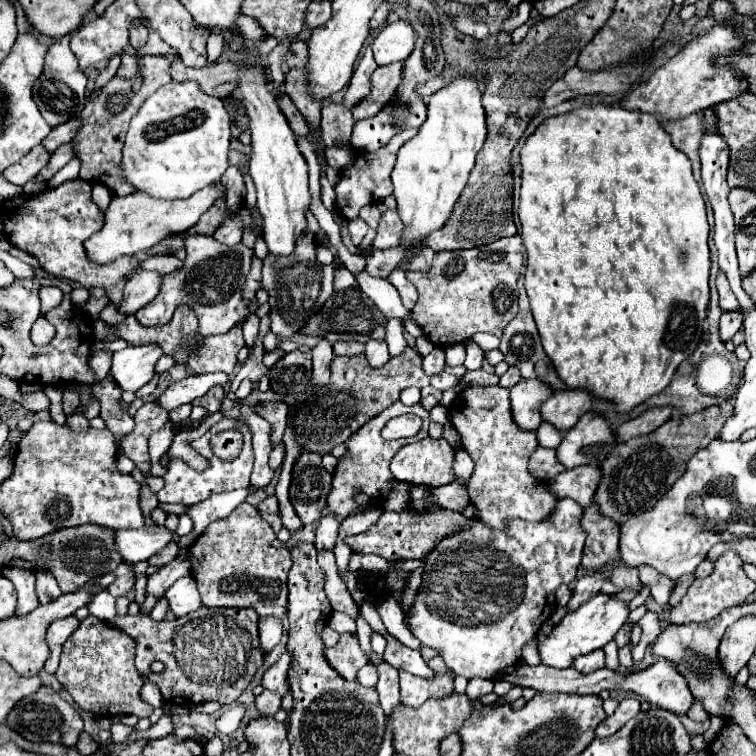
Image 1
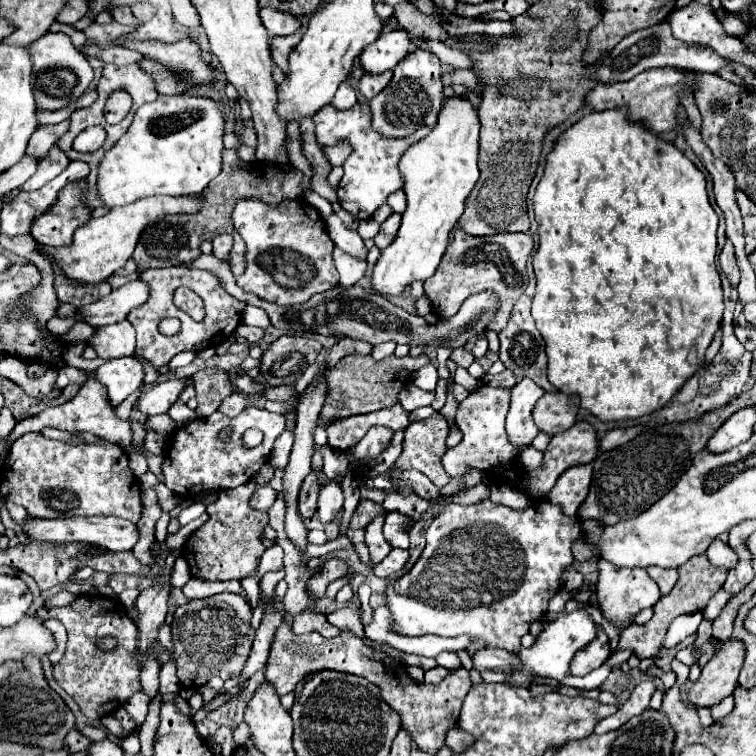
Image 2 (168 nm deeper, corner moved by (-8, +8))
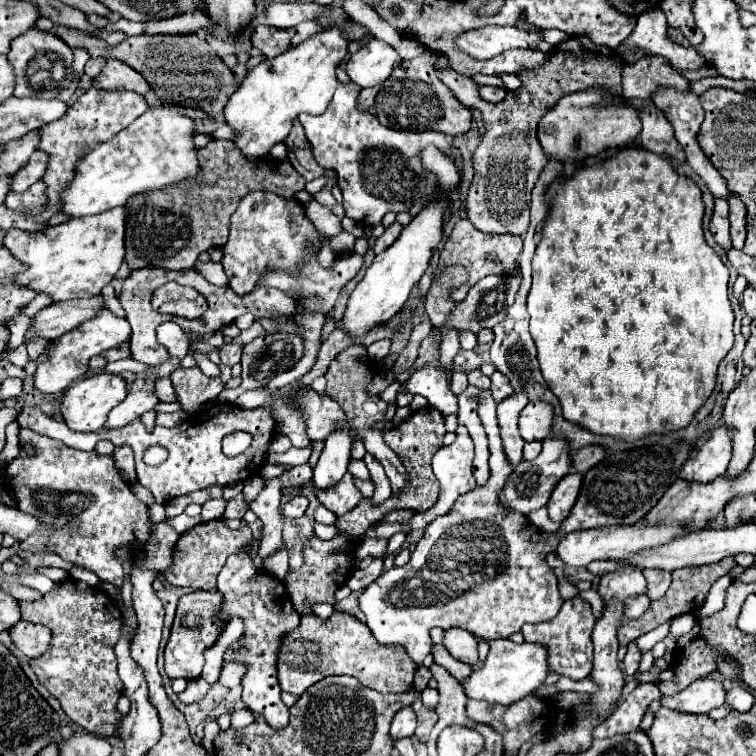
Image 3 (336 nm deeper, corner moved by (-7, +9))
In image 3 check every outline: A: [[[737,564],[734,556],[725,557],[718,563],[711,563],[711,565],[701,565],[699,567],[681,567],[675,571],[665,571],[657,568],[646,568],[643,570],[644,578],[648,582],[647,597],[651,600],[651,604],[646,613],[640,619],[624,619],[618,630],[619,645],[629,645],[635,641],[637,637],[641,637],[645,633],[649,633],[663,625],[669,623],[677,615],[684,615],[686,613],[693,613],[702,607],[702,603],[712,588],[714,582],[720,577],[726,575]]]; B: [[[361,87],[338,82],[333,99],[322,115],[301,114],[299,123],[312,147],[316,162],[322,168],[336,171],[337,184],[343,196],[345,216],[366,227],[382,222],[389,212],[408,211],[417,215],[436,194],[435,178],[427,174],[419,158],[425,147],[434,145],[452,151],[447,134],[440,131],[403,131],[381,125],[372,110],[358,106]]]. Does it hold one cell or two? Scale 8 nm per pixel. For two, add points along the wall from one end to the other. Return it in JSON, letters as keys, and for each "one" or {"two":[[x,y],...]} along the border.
{"A":{"two":[[671,572],[670,584],[665,593],[660,598],[651,601]]},"B":"one"}

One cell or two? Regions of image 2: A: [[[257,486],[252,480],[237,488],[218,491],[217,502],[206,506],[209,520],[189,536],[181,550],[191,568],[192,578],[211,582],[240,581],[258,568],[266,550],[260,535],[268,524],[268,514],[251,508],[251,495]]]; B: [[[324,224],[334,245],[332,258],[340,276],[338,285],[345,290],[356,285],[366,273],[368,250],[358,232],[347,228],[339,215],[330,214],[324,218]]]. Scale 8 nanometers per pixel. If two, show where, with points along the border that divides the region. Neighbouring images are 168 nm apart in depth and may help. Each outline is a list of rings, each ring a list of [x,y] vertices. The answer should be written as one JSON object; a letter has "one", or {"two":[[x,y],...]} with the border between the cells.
{"A":"one","B":{"two":[[334,247],[338,247],[365,261]]}}

